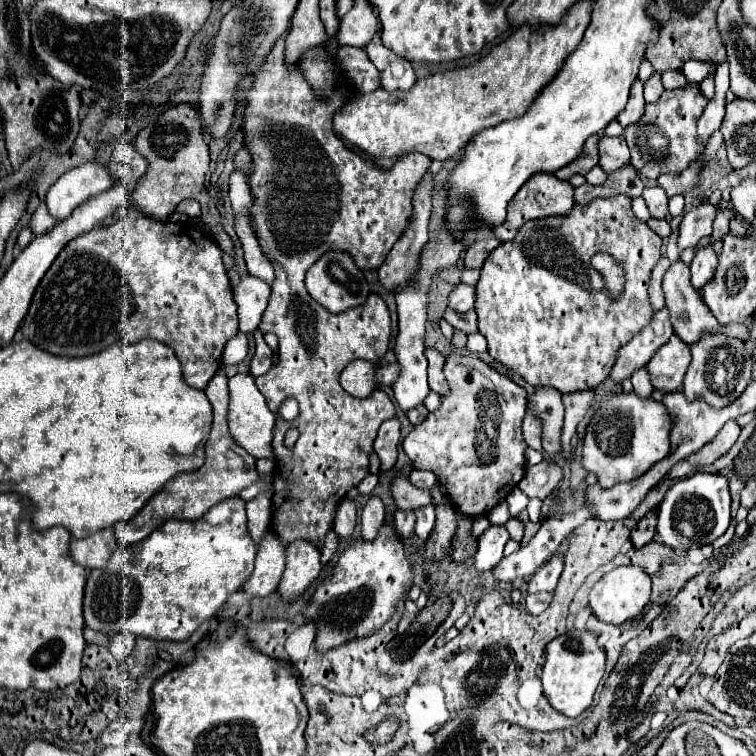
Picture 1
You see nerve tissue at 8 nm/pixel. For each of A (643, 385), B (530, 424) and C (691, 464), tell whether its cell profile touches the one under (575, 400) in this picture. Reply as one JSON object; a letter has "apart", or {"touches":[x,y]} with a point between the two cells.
{"A":"apart","B":"apart","C":"apart"}

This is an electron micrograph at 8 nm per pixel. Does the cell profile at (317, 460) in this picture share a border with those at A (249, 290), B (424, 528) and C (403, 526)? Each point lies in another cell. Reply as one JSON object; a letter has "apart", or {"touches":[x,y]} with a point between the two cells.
{"A":{"touches":[267,306]},"B":"apart","C":"apart"}

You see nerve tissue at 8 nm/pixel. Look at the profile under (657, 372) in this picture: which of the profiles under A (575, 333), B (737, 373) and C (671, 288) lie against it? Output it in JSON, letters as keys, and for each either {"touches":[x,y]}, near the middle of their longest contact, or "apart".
{"A":"apart","B":{"touches":[687,367]},"C":{"touches":[681,339]}}

